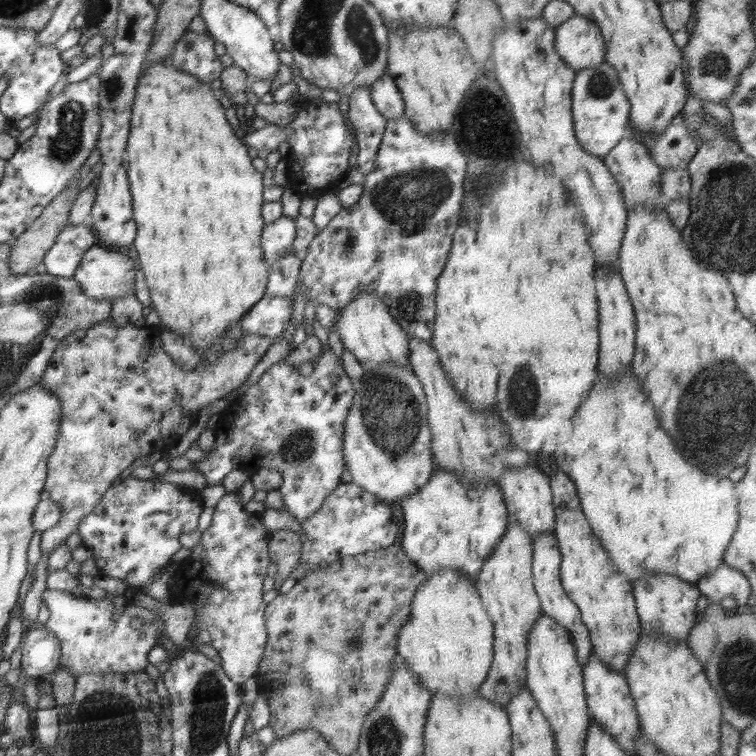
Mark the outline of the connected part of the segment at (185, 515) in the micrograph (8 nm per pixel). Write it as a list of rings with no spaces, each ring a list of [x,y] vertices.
[[[130,476],[101,496],[98,506],[84,516],[77,530],[82,545],[92,550],[91,556],[101,576],[120,578],[127,586],[142,590],[180,550],[180,536],[197,528],[203,507],[201,500],[175,484],[137,480]]]

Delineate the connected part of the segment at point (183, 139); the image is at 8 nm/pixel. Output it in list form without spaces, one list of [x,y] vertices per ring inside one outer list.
[[[169,58],[158,61],[156,65],[148,67],[137,80],[135,97],[130,115],[130,131],[125,150],[124,159],[128,160],[127,177],[133,200],[133,218],[136,222],[137,234],[134,239],[134,248],[139,256],[139,264],[151,297],[151,308],[156,310],[160,318],[158,327],[160,331],[171,330],[182,335],[186,344],[192,345],[193,349],[202,357],[211,357],[219,351],[219,341],[225,337],[224,332],[230,329],[232,324],[240,322],[242,316],[258,303],[265,295],[268,284],[269,266],[265,263],[263,250],[260,246],[264,221],[261,215],[263,199],[264,175],[254,169],[252,158],[248,155],[248,146],[236,137],[234,130],[222,107],[216,92],[210,88],[210,83],[200,81],[174,67]]]

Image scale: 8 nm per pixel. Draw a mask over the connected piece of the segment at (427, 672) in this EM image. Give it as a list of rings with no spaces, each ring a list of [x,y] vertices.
[[[438,569],[436,573],[428,575],[414,593],[410,619],[398,633],[396,648],[397,653],[403,656],[404,663],[422,681],[422,685],[426,685],[431,695],[450,695],[462,699],[478,691],[488,676],[494,656],[494,626],[478,594],[476,581],[458,569]]]

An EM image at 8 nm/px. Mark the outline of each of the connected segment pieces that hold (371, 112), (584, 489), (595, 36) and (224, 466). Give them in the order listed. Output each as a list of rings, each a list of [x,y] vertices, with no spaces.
[[[362,85],[349,96],[348,118],[355,128],[358,143],[356,158],[360,166],[375,158],[387,123],[386,117],[382,116],[374,106],[370,90],[370,85],[368,87]]]
[[[631,367],[625,371],[625,374],[618,376],[617,379],[603,379],[598,373],[596,380],[594,380],[594,386],[590,388],[586,402],[582,402],[582,406],[578,408],[578,412],[574,413],[570,420],[572,420],[570,421],[570,424],[572,424],[570,437],[564,443],[558,443],[558,447],[556,447],[554,454],[556,466],[559,471],[562,471],[563,474],[566,474],[574,481],[578,496],[581,499],[582,512],[588,519],[592,532],[600,539],[600,543],[608,551],[608,556],[617,572],[628,575],[630,582],[642,579],[646,575],[652,575],[652,573],[670,573],[670,575],[680,577],[682,581],[698,584],[698,581],[704,575],[708,575],[708,573],[712,573],[714,569],[720,567],[720,563],[724,561],[726,547],[728,547],[728,543],[730,543],[738,524],[738,499],[735,495],[735,482],[730,481],[729,478],[704,474],[702,470],[688,464],[680,452],[676,452],[674,440],[666,434],[664,428],[660,428],[654,406],[650,404],[647,394],[642,392],[642,387],[640,387],[640,383],[638,383],[638,379],[636,379]]]
[[[574,13],[556,27],[554,49],[576,72],[604,62],[606,43],[598,24]]]
[[[323,346],[324,350],[312,364],[314,372],[310,376],[302,376],[288,362],[282,361],[270,366],[262,378],[248,388],[243,396],[227,404],[218,420],[218,432],[210,453],[195,462],[193,470],[197,470],[206,479],[206,486],[212,487],[223,482],[225,476],[233,470],[249,471],[251,474],[262,468],[273,469],[280,474],[282,485],[280,494],[285,509],[294,515],[298,522],[304,522],[318,511],[326,496],[334,492],[341,483],[344,463],[344,419],[350,409],[356,383],[350,379],[343,368],[341,358]]]

